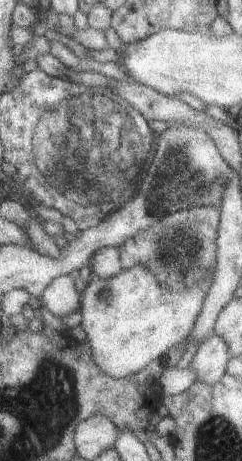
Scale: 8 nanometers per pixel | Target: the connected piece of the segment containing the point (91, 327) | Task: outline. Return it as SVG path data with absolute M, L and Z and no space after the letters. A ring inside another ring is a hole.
M134 265L109 279L98 278L92 272L78 310L82 313L80 326L86 332L85 343L98 369L115 379L127 377L144 369L150 361L164 358L166 351L182 344L202 311L214 272L182 291L165 289L156 275L142 265ZM104 291L108 294L100 299Z

